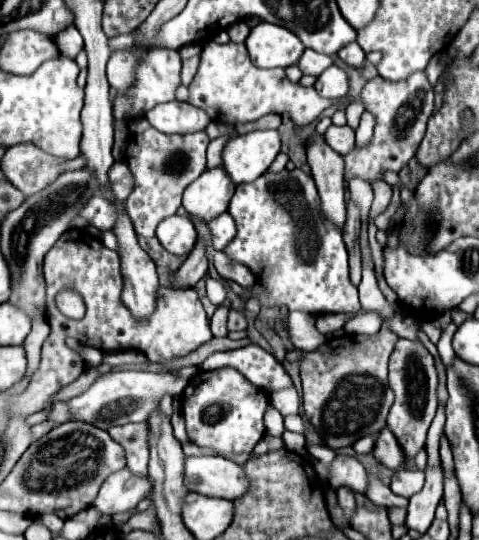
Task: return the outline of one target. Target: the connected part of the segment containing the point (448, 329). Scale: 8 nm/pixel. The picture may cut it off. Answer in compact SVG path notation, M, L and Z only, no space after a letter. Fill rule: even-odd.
M448 324L442 329L441 337L437 343L437 349L446 368L452 364L455 352L452 347L452 338L458 327L455 324Z

